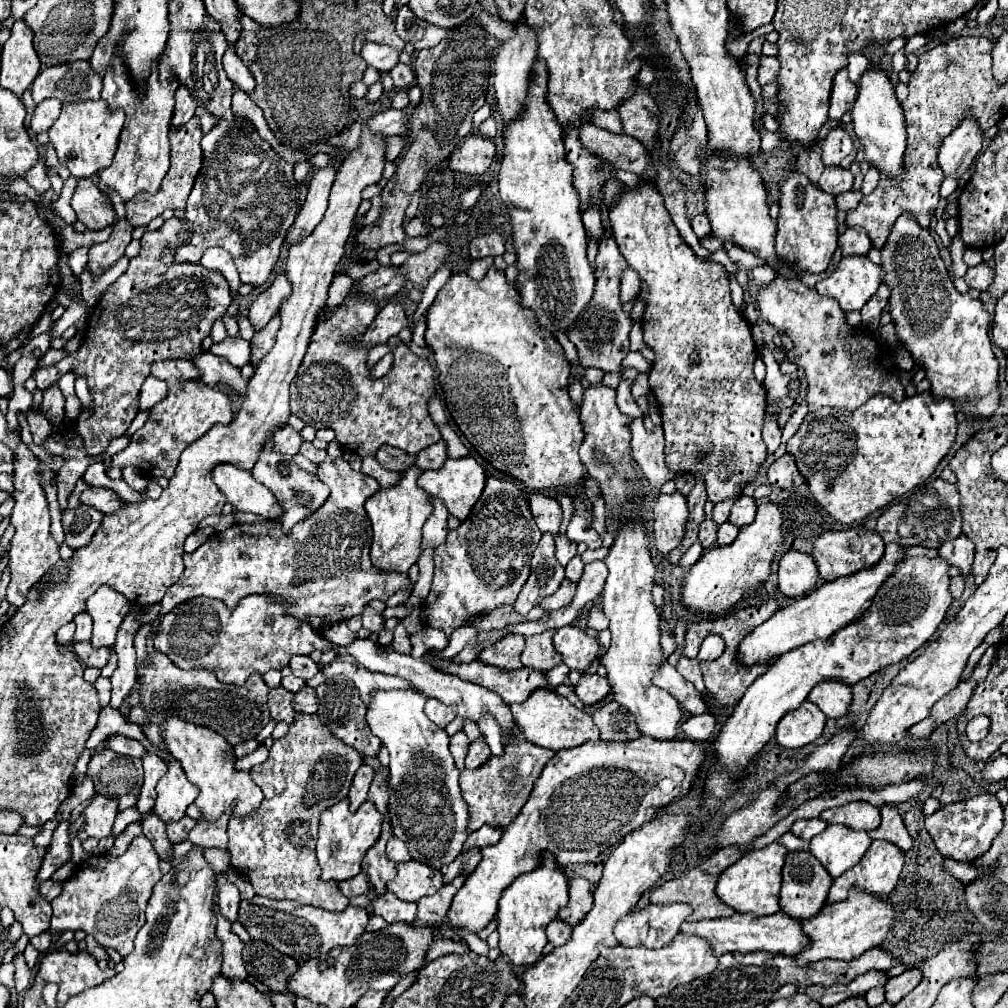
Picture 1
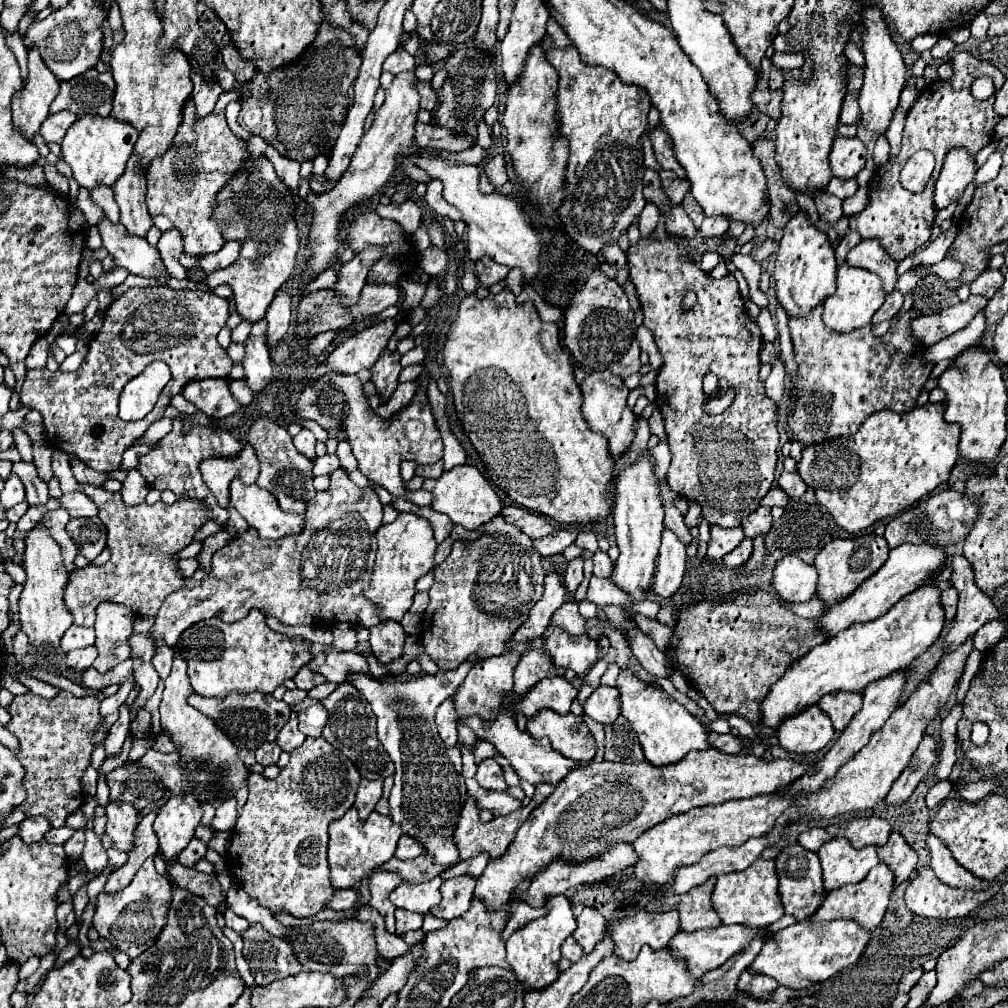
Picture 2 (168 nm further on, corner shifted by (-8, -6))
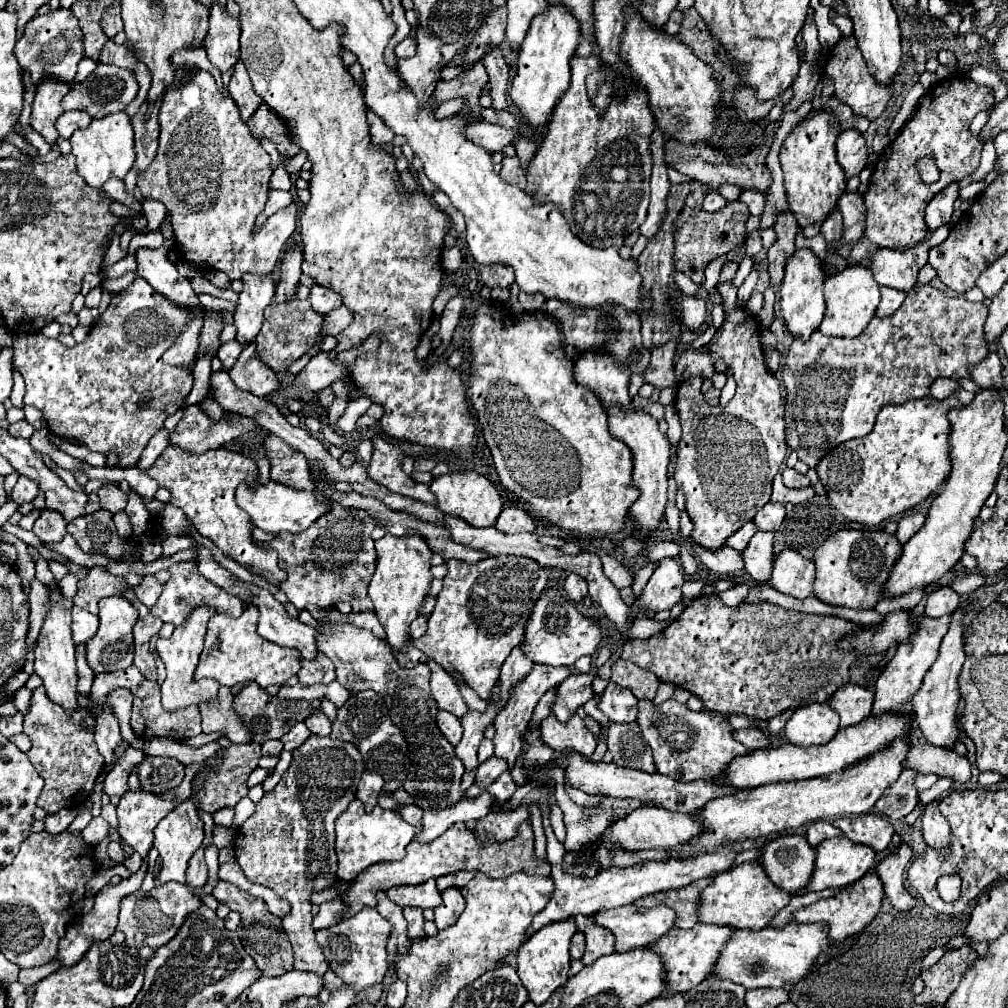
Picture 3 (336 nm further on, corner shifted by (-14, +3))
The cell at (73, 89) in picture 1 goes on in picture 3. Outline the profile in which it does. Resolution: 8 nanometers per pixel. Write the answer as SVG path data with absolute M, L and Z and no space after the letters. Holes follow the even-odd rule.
M99 63L97 69L85 81L73 83L69 93L63 97L63 109L65 111L79 109L79 111L87 111L91 117L105 117L107 113L123 111L135 99L137 89L139 87L137 87L135 75L129 69L119 69L115 65Z

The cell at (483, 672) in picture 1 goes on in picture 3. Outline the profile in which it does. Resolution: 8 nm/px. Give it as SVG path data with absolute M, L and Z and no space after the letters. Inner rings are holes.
M573 673L569 675L563 683L555 687L555 701L553 701L553 715L559 721L567 721L577 707L585 705L593 697L593 675L583 675L583 673Z

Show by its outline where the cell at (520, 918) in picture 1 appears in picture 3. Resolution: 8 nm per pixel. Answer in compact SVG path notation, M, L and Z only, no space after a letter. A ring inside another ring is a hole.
M565 919L565 921L555 921L545 925L543 929L535 931L535 935L531 935L529 941L525 941L519 947L519 955L517 955L517 975L523 981L525 989L529 991L529 999L535 1001L537 1005L545 1003L551 993L563 985L569 977L569 963L571 963L571 955L569 955L569 939L571 935L577 931L575 927L575 919Z

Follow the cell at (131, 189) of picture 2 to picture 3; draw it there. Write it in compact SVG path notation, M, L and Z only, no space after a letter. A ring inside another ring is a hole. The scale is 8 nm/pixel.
M147 103L141 105L139 113L133 115L131 125L135 131L135 153L137 159L133 163L133 167L137 169L137 173L145 173L149 169L149 165L153 163L155 155L157 155L157 139L159 139L159 123L157 123L157 109L159 105L155 105L155 111L151 111L149 119L147 117Z

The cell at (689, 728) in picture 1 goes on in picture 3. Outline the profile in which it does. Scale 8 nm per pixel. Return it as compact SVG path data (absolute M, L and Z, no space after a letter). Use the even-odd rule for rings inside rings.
M735 729L733 731L733 737L743 743L747 749L763 749L763 747L769 747L769 739L765 737L763 731L759 729Z

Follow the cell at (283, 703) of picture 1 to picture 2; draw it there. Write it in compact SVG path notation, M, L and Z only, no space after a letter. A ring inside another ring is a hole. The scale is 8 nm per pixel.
M293 712L289 722L281 728L281 734L277 736L277 744L281 746L283 752L291 752L297 746L301 746L303 740L305 740L305 734L299 732L299 728L297 728L297 714Z

